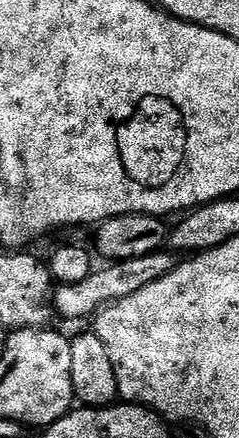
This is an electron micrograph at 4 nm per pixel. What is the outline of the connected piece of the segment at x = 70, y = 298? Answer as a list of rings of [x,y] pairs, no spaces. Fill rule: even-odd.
[[[159,250],[152,254],[144,254],[144,258],[128,258],[107,263],[105,265],[107,268],[99,267],[91,272],[88,278],[84,278],[84,282],[58,284],[52,292],[55,313],[66,320],[89,321],[107,304],[123,300],[128,294],[134,294],[136,290],[144,290],[144,286],[152,286],[152,282],[160,282],[160,278],[172,274],[172,270],[176,270],[179,263],[179,253],[173,250]]]

